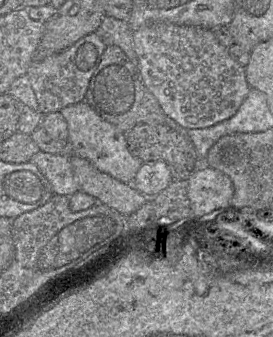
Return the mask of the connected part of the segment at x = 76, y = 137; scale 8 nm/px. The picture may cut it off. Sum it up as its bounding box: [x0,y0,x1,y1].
[60,101,143,183]

